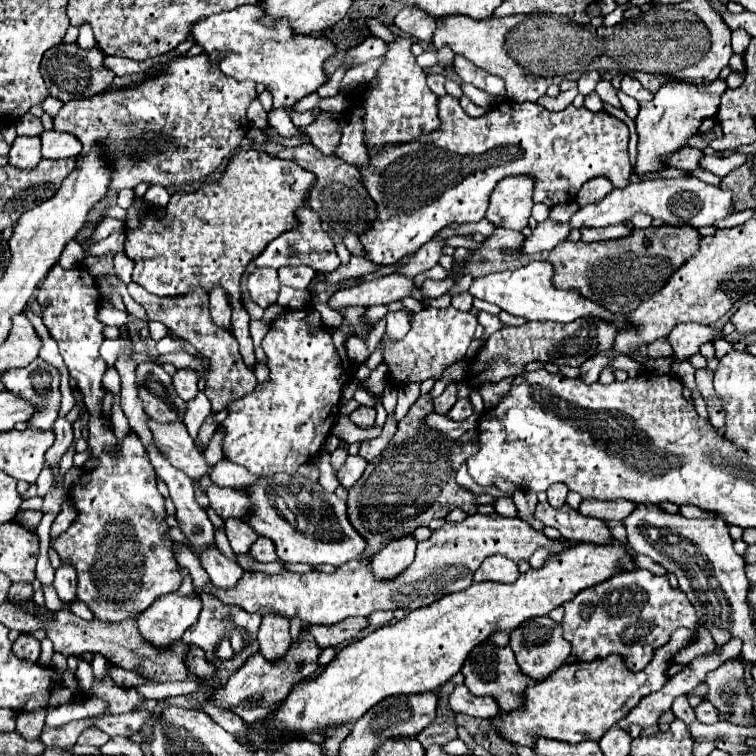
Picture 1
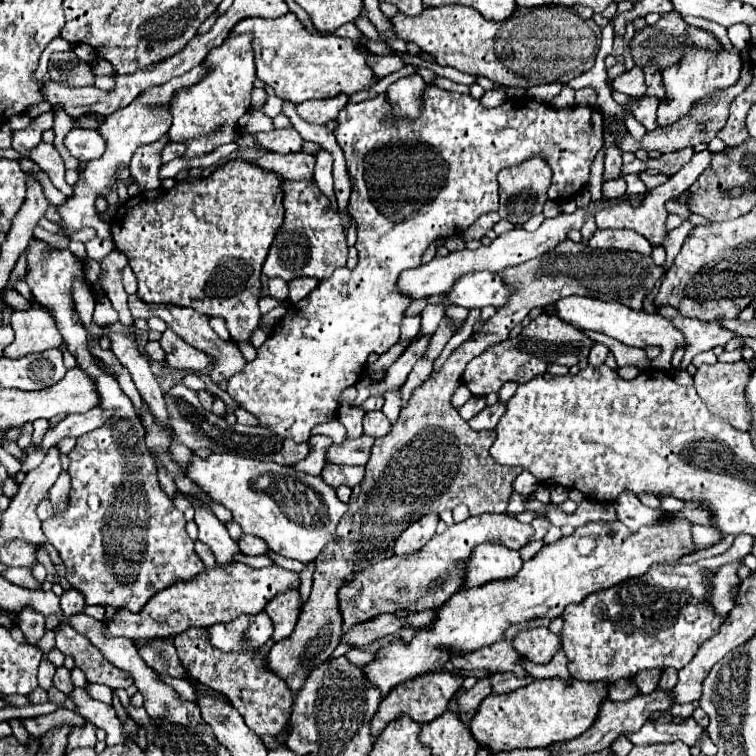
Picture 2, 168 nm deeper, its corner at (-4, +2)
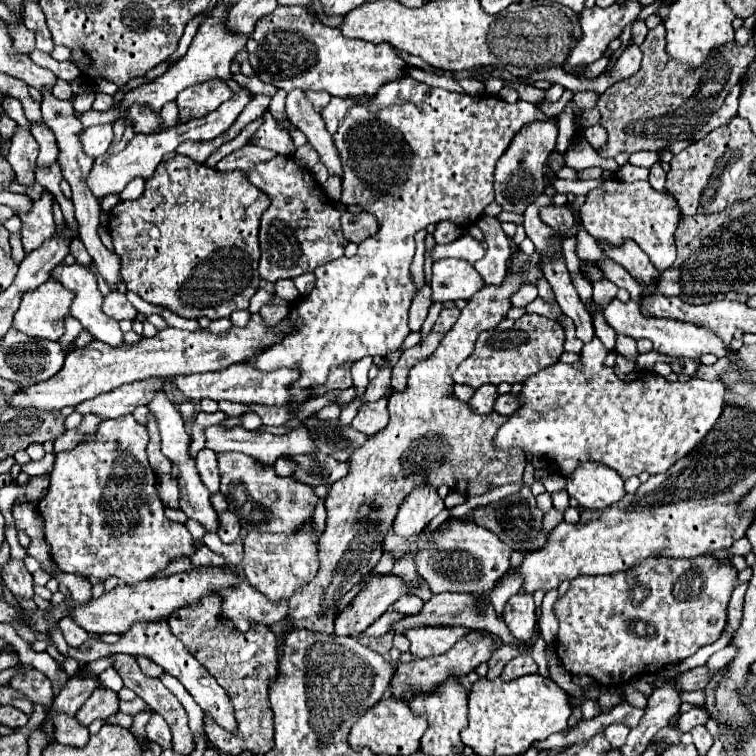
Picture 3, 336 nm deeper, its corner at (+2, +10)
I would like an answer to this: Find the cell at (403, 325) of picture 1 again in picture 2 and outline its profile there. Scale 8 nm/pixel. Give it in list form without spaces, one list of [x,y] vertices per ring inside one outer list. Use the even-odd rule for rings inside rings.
[[[406,316],[400,324],[400,340],[398,342],[406,342],[412,336],[416,336],[418,328],[420,328],[420,316]]]

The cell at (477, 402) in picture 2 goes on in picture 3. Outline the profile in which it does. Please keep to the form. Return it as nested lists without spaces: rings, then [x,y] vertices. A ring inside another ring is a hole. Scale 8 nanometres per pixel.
[[[484,384],[476,390],[476,394],[470,400],[470,406],[478,412],[478,414],[488,414],[494,408],[494,402],[498,398],[498,390],[494,384]]]

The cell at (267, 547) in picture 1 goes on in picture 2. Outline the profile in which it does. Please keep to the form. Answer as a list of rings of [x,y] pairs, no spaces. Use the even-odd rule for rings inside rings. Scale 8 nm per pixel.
[[[242,536],[242,540],[238,542],[240,552],[248,554],[248,556],[260,556],[260,554],[268,554],[266,542],[262,542],[262,538],[254,538],[254,536]]]

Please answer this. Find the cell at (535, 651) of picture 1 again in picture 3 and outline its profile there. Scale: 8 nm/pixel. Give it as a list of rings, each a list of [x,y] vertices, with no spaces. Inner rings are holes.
[[[524,592],[514,594],[504,606],[502,618],[508,624],[510,632],[522,642],[528,642],[534,634],[534,626],[536,626],[534,608],[536,606],[534,606],[532,594],[524,594]]]

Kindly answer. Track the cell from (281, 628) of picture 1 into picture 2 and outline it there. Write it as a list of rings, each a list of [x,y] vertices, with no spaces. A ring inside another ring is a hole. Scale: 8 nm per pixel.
[[[290,590],[290,594],[278,594],[278,598],[272,598],[270,606],[266,606],[266,614],[270,616],[274,624],[274,634],[272,640],[280,642],[288,638],[298,622],[300,614],[300,594],[296,590]]]

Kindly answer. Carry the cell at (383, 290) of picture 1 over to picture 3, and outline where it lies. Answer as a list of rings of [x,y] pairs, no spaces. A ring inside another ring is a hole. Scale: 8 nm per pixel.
[[[462,236],[456,242],[450,242],[450,244],[444,244],[444,246],[438,244],[434,248],[434,252],[432,252],[434,260],[440,260],[440,258],[464,258],[464,260],[468,260],[472,264],[482,256],[484,256],[482,244],[478,240],[474,240],[472,236]]]

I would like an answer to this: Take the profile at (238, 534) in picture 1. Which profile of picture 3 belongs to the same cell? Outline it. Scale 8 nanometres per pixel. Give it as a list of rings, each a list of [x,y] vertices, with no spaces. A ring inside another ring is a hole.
[[[204,448],[198,452],[196,458],[196,466],[198,466],[198,474],[202,476],[202,482],[206,484],[206,488],[210,492],[218,490],[218,464],[216,464],[216,452]]]

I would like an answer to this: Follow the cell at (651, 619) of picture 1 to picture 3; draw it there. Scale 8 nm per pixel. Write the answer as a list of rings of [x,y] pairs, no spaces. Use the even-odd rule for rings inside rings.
[[[650,558],[650,566],[628,568],[620,574],[579,576],[568,592],[556,600],[554,614],[560,624],[556,654],[566,672],[590,676],[598,684],[626,684],[638,674],[654,674],[666,664],[692,656],[698,648],[720,638],[726,624],[726,608],[736,588],[736,570],[718,560],[696,558]]]

